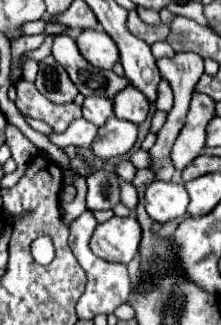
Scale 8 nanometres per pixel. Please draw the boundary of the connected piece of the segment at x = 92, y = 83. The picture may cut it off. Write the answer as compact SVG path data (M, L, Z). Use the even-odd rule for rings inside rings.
M56 35L54 45L52 45L52 55L54 59L66 69L78 91L88 97L88 95L102 95L112 99L116 91L124 89L128 81L124 77L118 77L114 71L104 71L92 67L82 53L78 51L78 45L70 35Z

